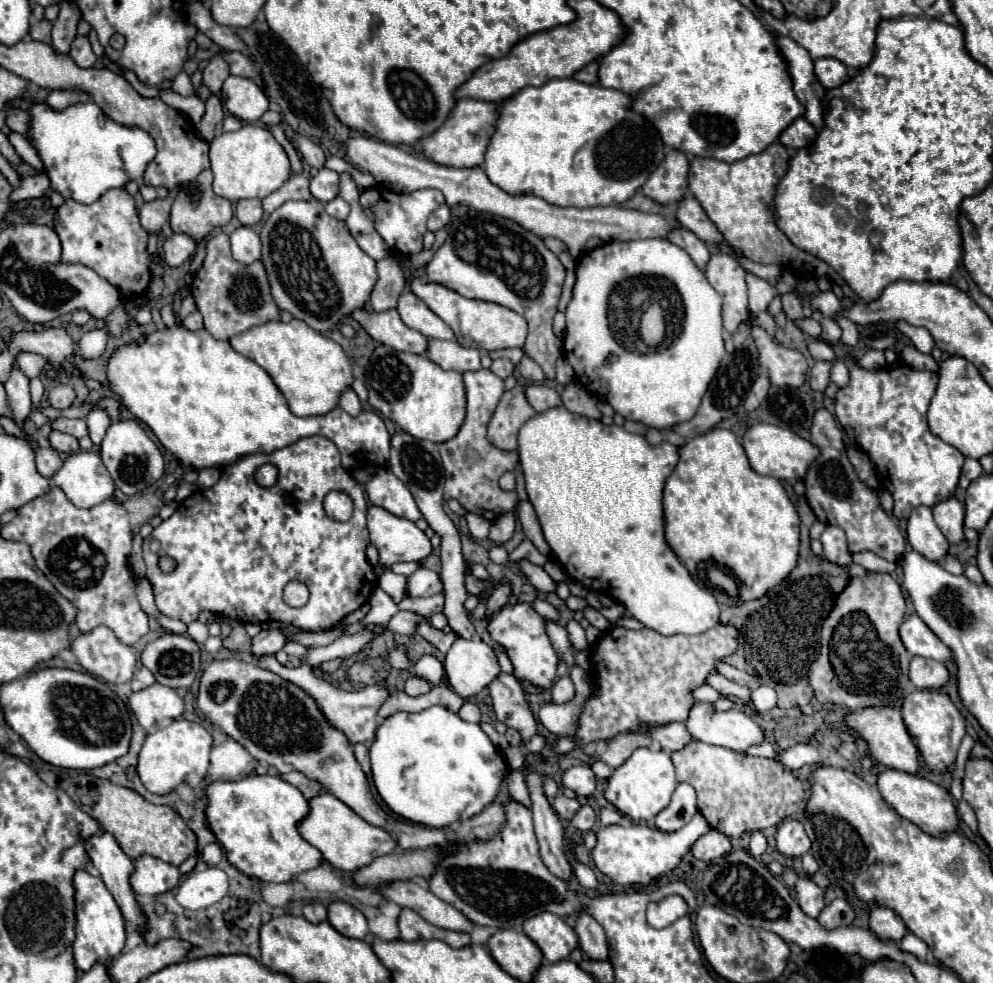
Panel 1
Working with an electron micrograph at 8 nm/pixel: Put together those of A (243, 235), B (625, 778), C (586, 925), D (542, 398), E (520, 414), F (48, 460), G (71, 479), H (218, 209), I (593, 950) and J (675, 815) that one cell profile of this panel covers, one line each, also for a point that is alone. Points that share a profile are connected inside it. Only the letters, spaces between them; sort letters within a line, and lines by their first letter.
A
B
C I
D
E
F
G
H
J

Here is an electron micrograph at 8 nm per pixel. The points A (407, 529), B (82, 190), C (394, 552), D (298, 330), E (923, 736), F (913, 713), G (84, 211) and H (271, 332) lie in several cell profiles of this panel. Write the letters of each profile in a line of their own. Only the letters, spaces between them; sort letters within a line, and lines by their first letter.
A C
B
D H
E F
G

